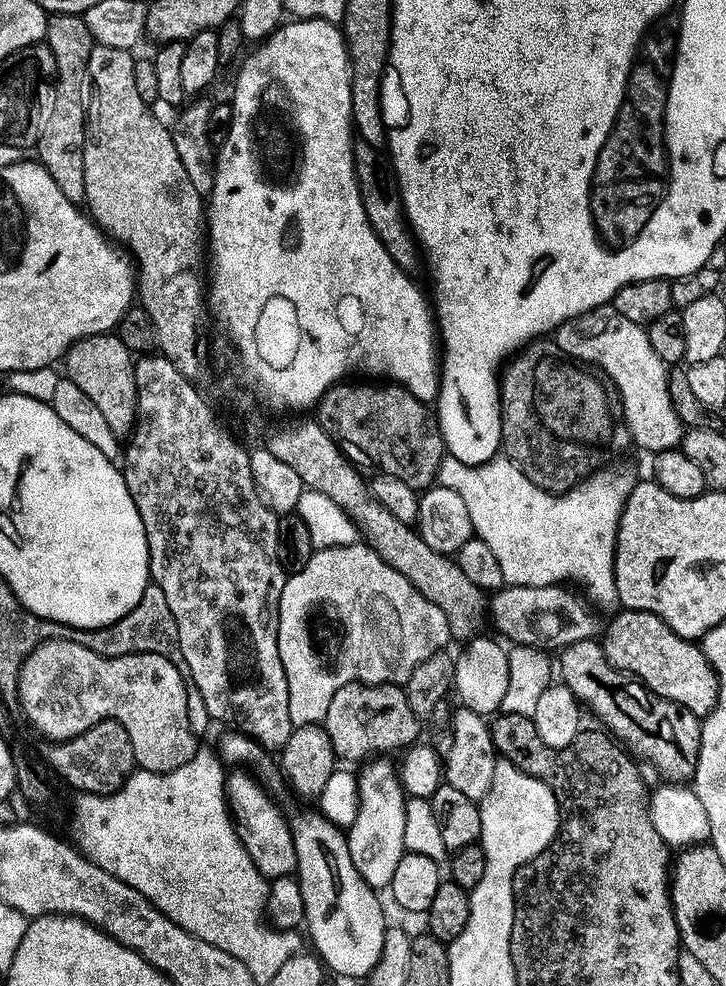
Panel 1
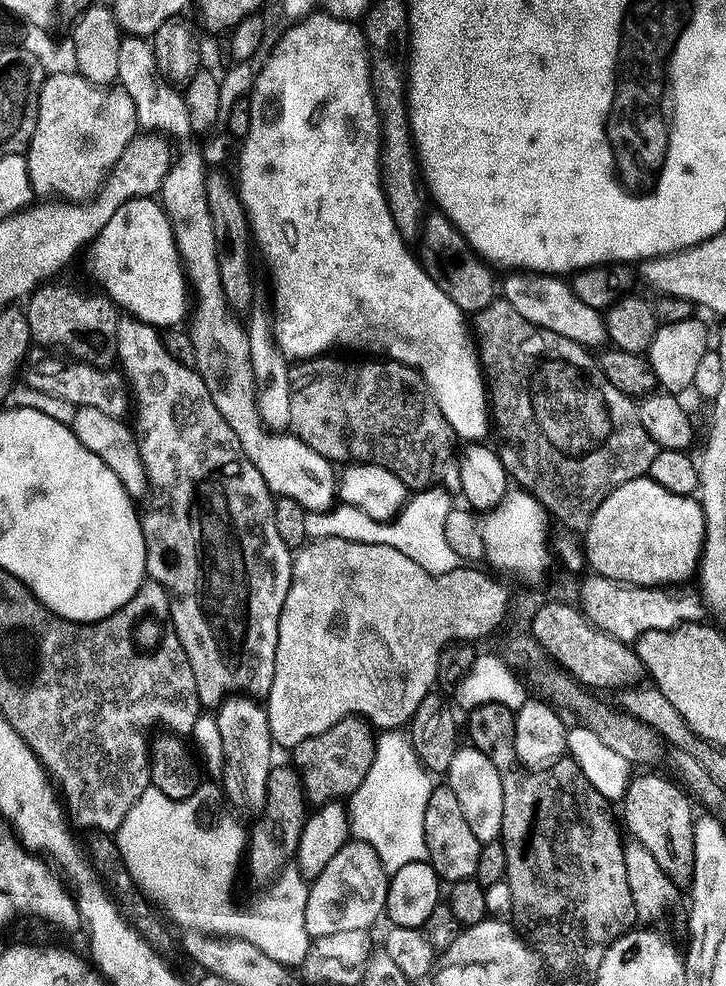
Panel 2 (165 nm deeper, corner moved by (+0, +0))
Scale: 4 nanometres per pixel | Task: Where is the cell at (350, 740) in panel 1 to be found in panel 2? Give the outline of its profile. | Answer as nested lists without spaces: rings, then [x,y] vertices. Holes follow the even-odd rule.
[[[352,717],[316,738],[306,739],[294,748],[292,762],[300,774],[309,805],[319,808],[354,796],[373,766],[376,742],[377,737],[372,726],[361,717]]]

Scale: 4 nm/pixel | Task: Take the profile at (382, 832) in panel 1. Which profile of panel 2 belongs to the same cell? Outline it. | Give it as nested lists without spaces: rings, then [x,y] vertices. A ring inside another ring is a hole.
[[[349,841],[310,886],[306,922],[312,940],[334,934],[369,931],[387,913],[389,875],[377,852],[366,843]]]

